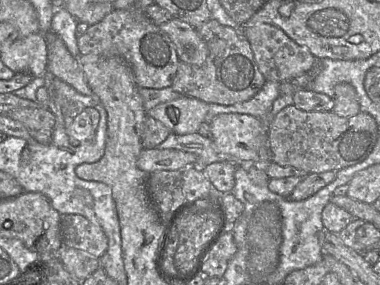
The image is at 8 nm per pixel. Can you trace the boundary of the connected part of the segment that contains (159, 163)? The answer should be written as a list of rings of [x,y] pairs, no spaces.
[[[156,148],[143,149],[137,159],[137,167],[146,174],[160,170],[184,170],[196,166],[196,156],[193,153]]]

